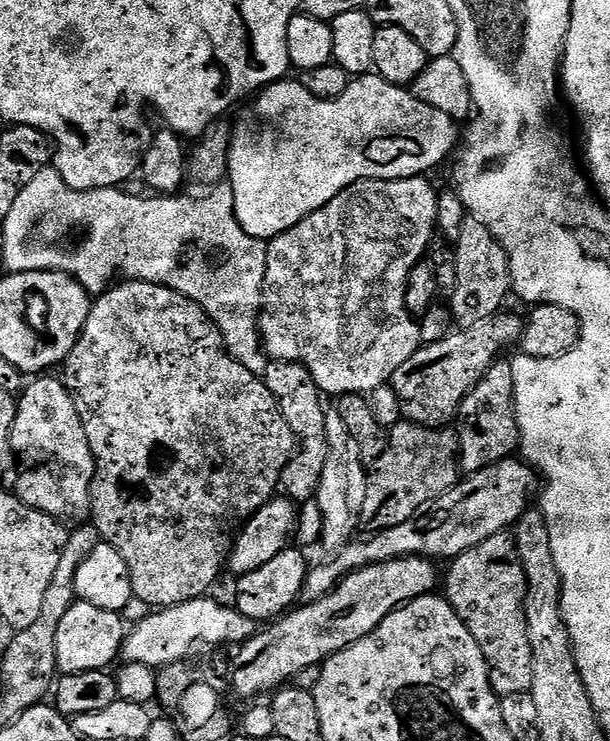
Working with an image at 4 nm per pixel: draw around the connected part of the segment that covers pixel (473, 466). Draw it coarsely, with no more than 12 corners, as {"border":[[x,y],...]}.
{"border":[[501,358],[466,394],[460,467],[517,455],[514,370]]}

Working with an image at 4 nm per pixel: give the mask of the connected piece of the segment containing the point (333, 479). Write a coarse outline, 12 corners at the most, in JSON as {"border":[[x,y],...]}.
{"border":[[328,412],[326,470],[315,501],[322,548],[361,531],[368,472],[350,426]]}

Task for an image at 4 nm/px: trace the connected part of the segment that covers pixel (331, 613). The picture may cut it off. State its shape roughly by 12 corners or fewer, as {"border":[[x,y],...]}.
{"border":[[427,556],[359,568],[239,649],[230,688],[272,694],[435,593]]}

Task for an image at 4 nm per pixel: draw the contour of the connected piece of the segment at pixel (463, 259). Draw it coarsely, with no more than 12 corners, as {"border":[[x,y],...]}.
{"border":[[465,215],[451,319],[474,326],[512,292],[506,250]]}

